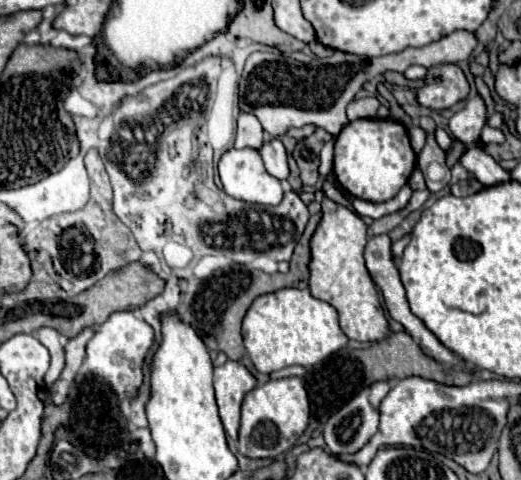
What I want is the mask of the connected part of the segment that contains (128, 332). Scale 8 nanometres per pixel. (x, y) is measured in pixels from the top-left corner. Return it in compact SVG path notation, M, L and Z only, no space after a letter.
M115 312L107 322L95 326L93 330L95 336L87 344L87 356L85 356L89 370L103 382L107 382L119 400L135 396L137 388L143 382L143 370L141 370L143 358L153 344L151 326L145 324L141 318L137 318L133 312Z

